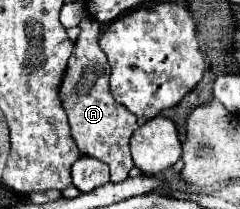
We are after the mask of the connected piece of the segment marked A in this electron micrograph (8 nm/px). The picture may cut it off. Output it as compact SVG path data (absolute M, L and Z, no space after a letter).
M86 17L80 23L80 29L82 33L76 39L76 47L68 61L68 69L62 81L62 105L66 109L74 141L80 145L82 153L88 153L104 161L110 167L112 183L120 183L128 177L128 171L132 169L128 141L132 133L146 123L146 119L132 115L124 105L116 103L108 89L110 67L108 67L106 55L100 51L100 45L98 45L100 23L96 23L96 19L92 17Z

